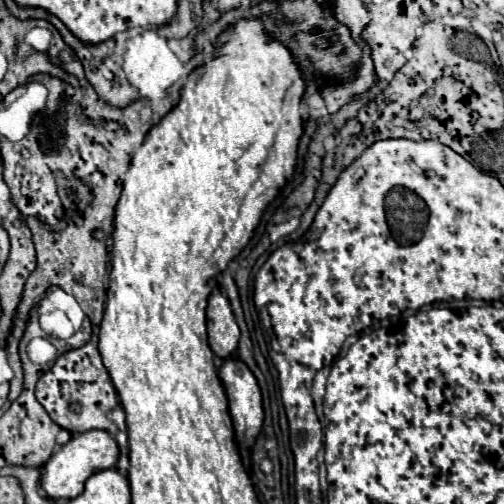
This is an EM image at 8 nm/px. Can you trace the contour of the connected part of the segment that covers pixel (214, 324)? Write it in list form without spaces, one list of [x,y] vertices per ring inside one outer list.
[[[213,292],[207,304],[209,346],[219,358],[229,358],[239,342],[239,326],[235,322],[229,300],[221,292]]]

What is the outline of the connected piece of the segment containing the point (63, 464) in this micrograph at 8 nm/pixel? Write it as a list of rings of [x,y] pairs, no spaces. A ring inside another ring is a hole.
[[[91,430],[91,432],[81,432],[71,436],[67,444],[63,444],[43,466],[41,474],[41,488],[47,498],[51,500],[71,500],[79,496],[85,488],[85,482],[89,476],[95,472],[113,468],[119,458],[119,446],[115,438],[109,432],[103,430]]]

